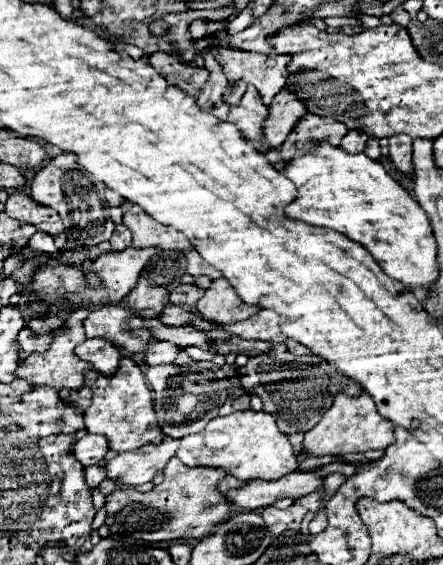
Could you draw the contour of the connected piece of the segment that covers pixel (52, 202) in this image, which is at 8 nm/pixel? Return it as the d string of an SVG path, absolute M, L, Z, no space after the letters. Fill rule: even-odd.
M73 154L59 155L57 159L53 159L51 163L45 166L45 169L41 169L35 175L35 179L30 185L31 197L41 205L56 210L67 225L71 225L75 221L75 217L69 217L69 212L71 211L69 209L60 210L61 197L65 195L63 177L65 177L67 171L73 171L73 169L79 169L79 163L77 163L77 159L73 157Z

